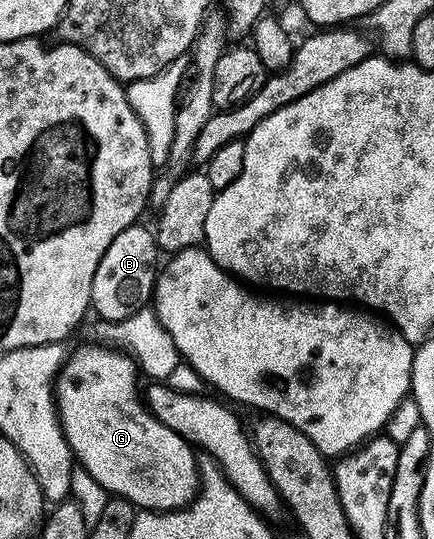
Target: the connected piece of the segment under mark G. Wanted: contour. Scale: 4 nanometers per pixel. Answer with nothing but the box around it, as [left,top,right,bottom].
[55,345,201,511]

